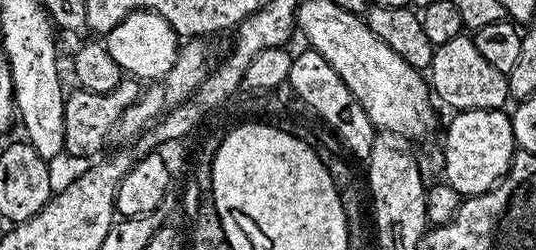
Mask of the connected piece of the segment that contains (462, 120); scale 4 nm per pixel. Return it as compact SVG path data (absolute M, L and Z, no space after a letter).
M461 110L454 117L455 119L447 126L447 132L445 131L445 170L448 172L446 185L452 186L461 196L484 194L507 177L511 159L517 153L515 133L511 127L511 114L503 110Z

